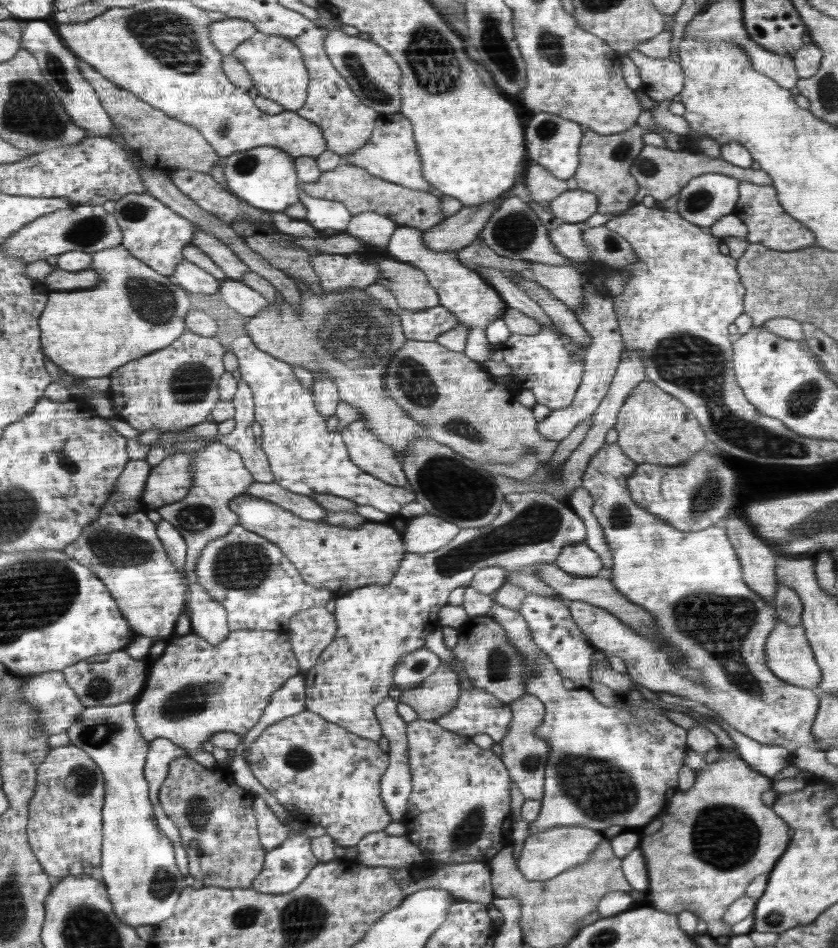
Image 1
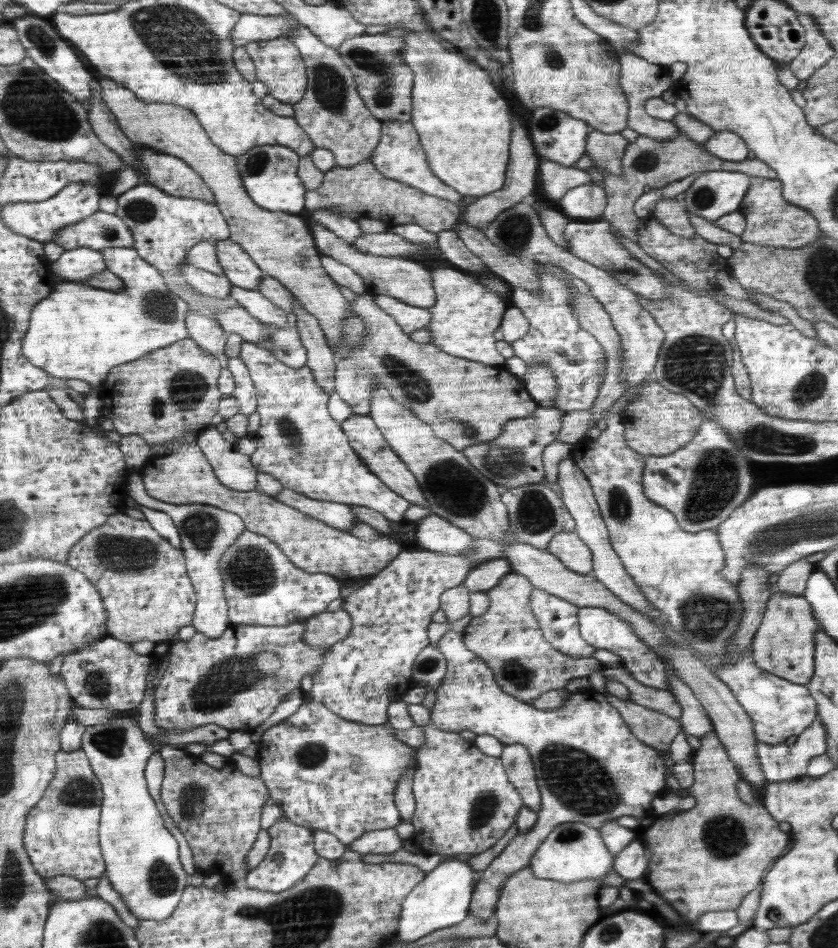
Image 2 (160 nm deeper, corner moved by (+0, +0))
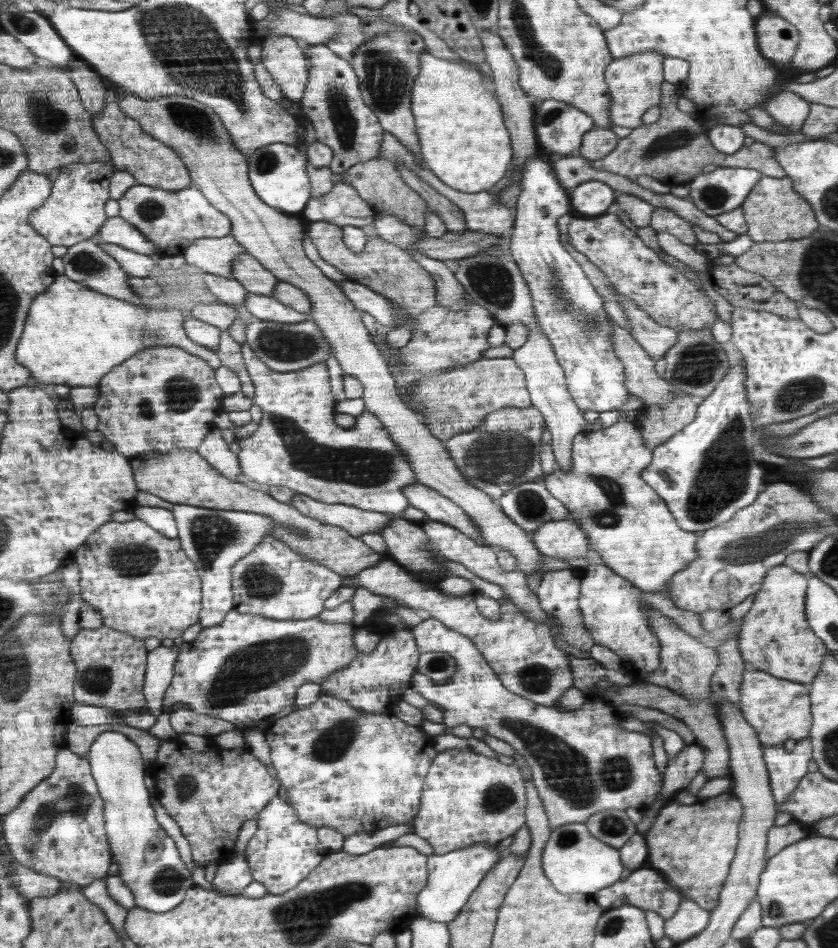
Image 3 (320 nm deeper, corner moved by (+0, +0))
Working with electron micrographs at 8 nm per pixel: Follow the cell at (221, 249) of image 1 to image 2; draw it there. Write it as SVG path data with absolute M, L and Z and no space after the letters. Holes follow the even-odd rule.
M232 239L215 243L218 262L225 271L224 276L230 279L230 283L246 290L257 290L265 275L246 250L233 242Z

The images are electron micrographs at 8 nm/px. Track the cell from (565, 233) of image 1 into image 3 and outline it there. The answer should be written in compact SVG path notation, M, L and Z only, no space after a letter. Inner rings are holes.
M616 214L572 218L568 225L571 246L586 256L606 277L617 292L627 296L652 320L676 332L690 333L712 328L717 313L714 300L658 257L654 249L643 244L640 237L628 230Z

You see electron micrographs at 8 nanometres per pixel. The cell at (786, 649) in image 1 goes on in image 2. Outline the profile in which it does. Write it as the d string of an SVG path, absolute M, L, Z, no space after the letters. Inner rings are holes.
M774 589L765 602L765 611L757 626L751 644L754 662L765 671L794 684L806 685L814 674L814 640L817 622L813 619L812 607L804 595L786 594Z

